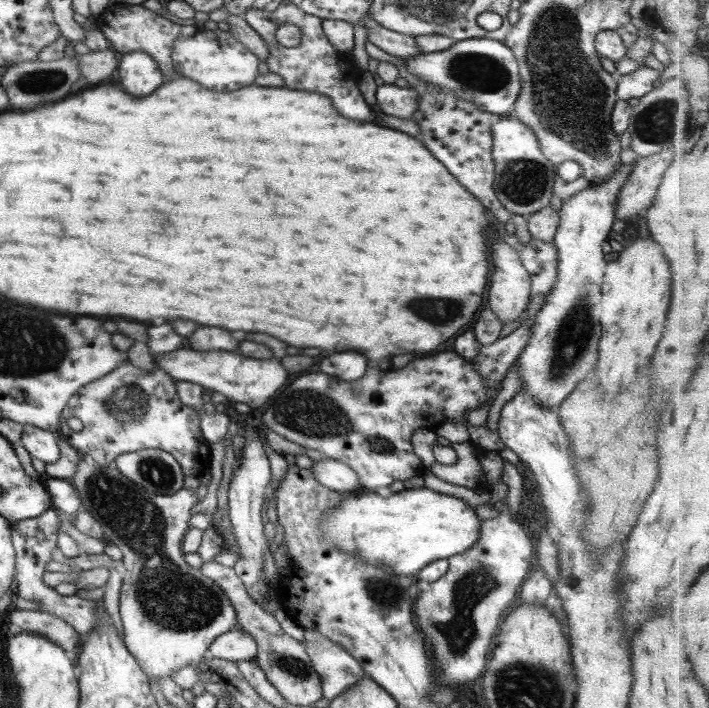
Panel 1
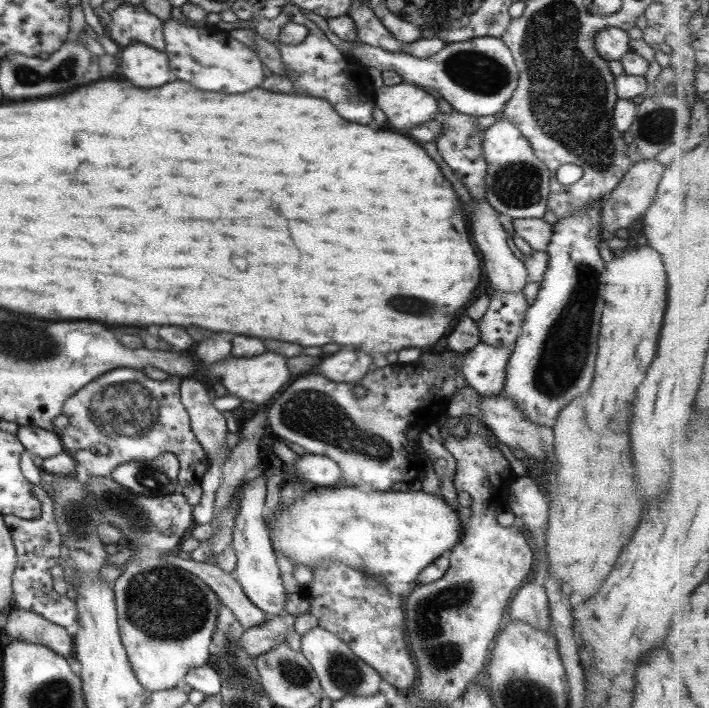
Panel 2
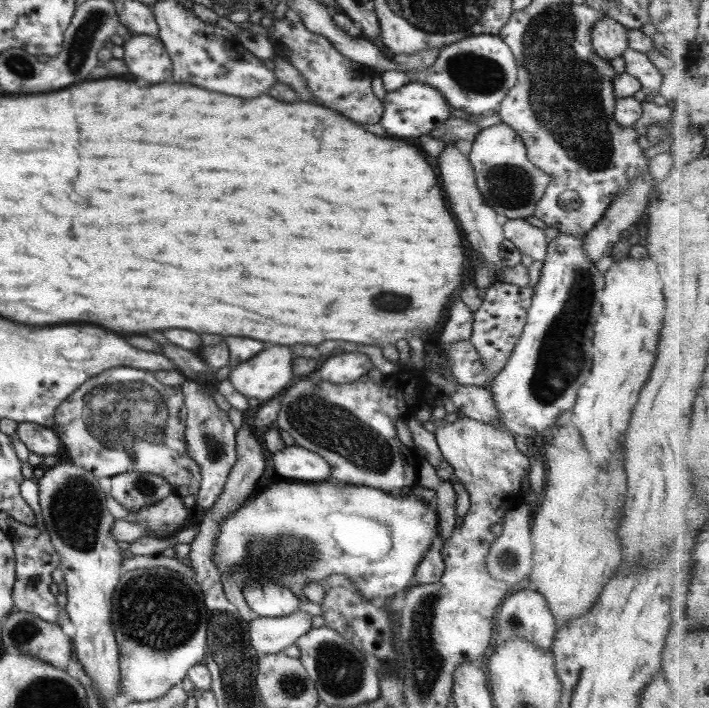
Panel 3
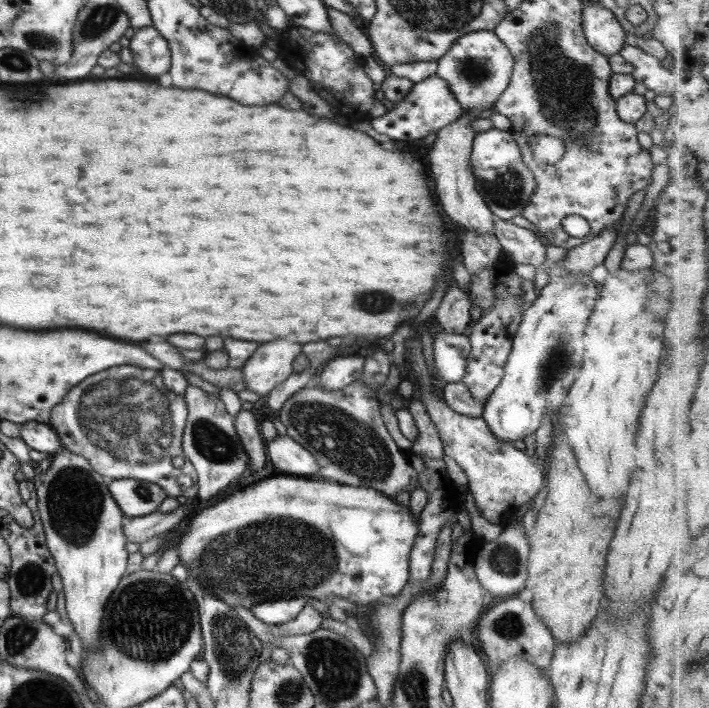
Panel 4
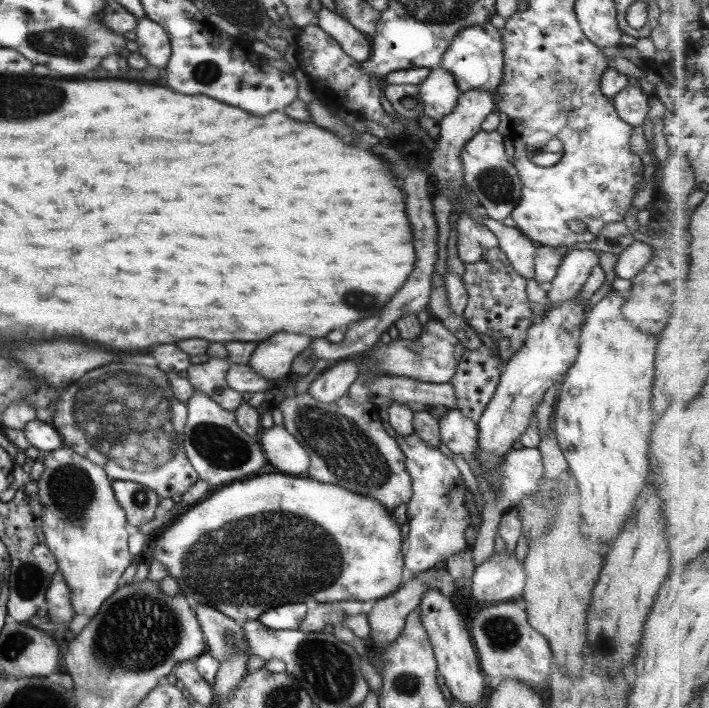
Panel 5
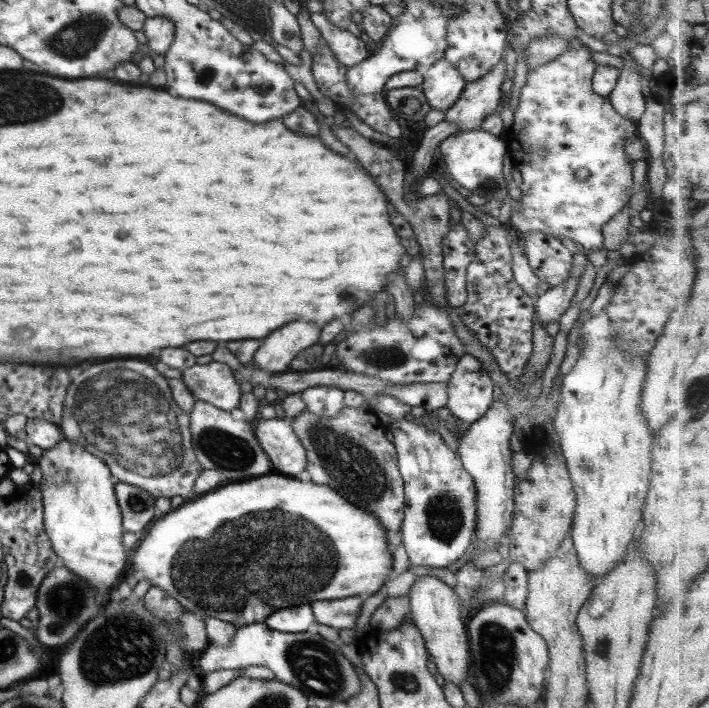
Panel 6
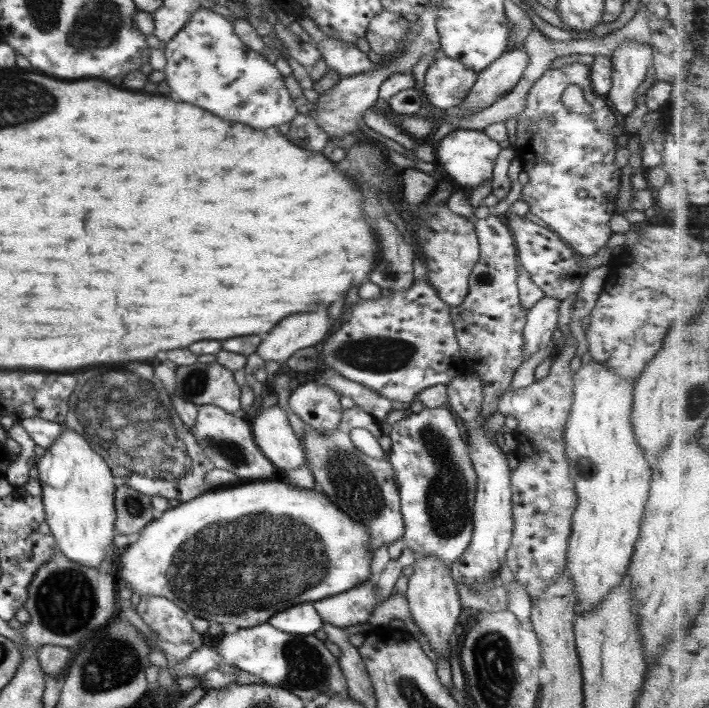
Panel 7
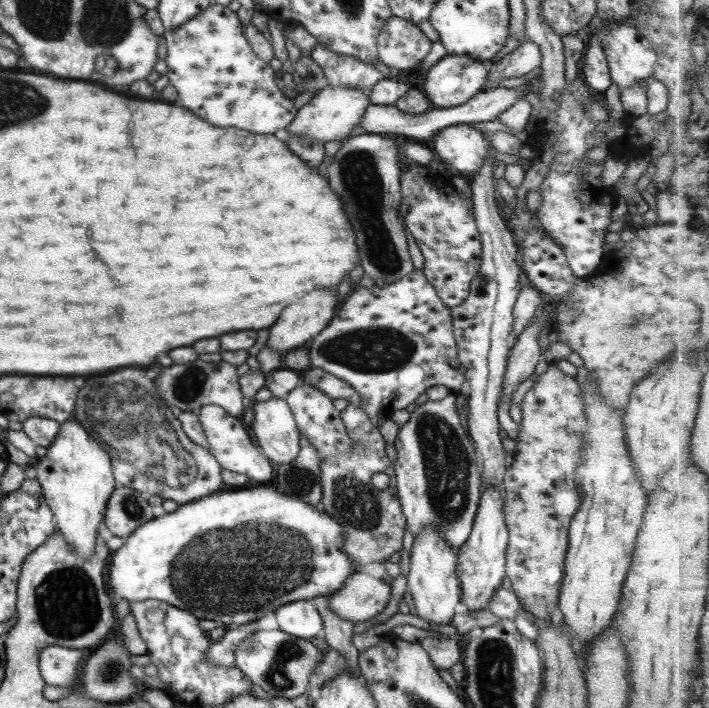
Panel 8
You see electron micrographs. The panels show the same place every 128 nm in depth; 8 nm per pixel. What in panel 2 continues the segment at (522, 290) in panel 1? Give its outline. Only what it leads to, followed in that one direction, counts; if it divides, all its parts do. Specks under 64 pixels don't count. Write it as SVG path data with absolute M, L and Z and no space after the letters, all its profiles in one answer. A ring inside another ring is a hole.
M472 200L470 206L472 212L472 238L476 248L482 252L482 262L486 268L486 274L490 279L490 294L496 291L503 293L520 292L524 285L528 282L528 271L524 262L522 262L515 253L512 252L506 240L508 240L508 232L500 224L499 212L490 206L489 202L480 202L480 200Z

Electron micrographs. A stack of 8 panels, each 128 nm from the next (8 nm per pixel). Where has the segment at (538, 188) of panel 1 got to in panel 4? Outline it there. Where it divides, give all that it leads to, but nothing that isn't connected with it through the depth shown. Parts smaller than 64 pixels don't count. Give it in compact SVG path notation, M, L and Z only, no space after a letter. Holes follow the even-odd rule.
M494 127L487 132L476 134L470 157L471 167L477 180L476 190L486 202L488 209L495 217L510 221L521 215L522 210L530 204L536 181L528 167L523 163L520 147L514 141L509 130L496 130Z

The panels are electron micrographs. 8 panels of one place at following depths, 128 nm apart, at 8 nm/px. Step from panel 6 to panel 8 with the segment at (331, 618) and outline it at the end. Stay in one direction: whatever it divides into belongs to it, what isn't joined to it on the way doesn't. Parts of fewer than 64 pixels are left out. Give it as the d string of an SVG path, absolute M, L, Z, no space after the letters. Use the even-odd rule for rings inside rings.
M355 572L346 578L342 590L338 590L328 602L334 614L356 624L380 615L392 596L389 579L372 578L368 574Z

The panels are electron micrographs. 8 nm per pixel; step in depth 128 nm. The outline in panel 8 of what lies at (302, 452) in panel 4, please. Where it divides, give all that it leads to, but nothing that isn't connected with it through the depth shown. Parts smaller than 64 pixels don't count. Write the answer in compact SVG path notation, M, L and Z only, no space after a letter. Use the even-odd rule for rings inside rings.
M273 396L266 401L255 401L251 410L251 428L262 454L276 467L296 459L303 451L300 444L302 436L285 399Z

